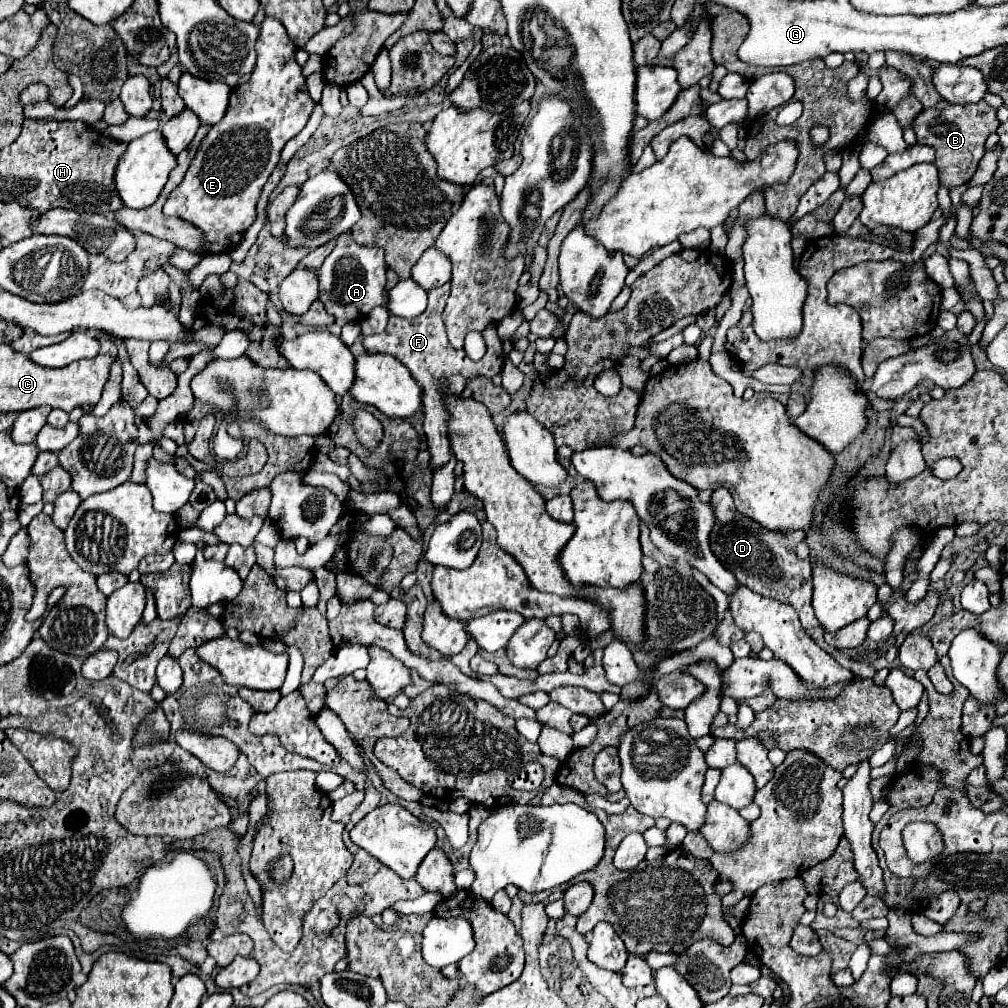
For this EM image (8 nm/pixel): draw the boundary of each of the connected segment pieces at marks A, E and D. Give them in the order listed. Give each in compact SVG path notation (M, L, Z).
M341 234L335 240L333 252L325 258L317 272L319 278L319 300L325 310L335 318L339 326L347 322L363 320L371 308L383 306L385 292L385 254L381 248L359 246L349 240L349 234Z
M265 16L265 20L259 24L259 38L257 38L255 50L257 50L257 64L253 68L251 80L247 84L239 84L231 92L227 114L203 138L183 182L171 192L171 196L167 198L167 202L163 206L165 216L177 216L177 218L201 228L201 232L205 234L205 246L201 248L201 252L207 252L207 254L209 252L211 254L231 252L233 248L237 248L243 234L257 218L257 214L255 214L257 198L259 198L261 188L265 186L267 178L271 176L275 164L279 162L285 142L303 130L303 126L307 124L307 120L313 112L313 100L307 94L305 76L301 74L301 66L295 64L295 60L293 60L297 48L289 40L283 24L277 22L277 18Z
M717 488L711 494L711 504L715 512L715 526L709 534L709 542L715 558L727 570L731 570L741 584L745 584L753 592L793 606L801 618L803 628L819 626L811 606L811 596L813 596L811 564L807 560L797 558L795 554L795 546L805 538L803 530L773 532L767 528L761 528L757 522L749 520L747 516L741 516L735 510L733 498L725 488Z

